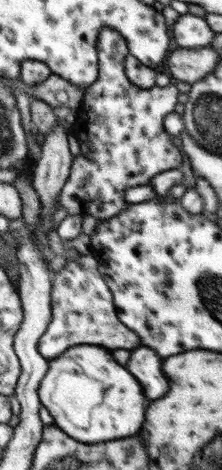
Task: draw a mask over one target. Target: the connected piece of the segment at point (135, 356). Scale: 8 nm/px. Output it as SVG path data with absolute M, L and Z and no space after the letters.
M138 346L132 351L126 367L132 371L132 375L136 375L148 399L158 399L168 391L168 379L162 375L162 359L156 355L156 351Z

